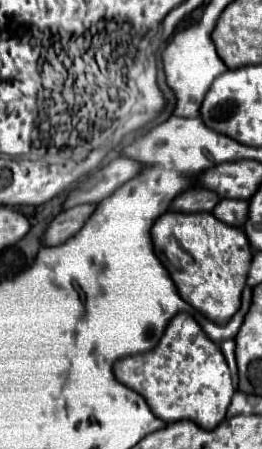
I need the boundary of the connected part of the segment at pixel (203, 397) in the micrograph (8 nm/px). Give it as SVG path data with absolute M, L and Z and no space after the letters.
M185 312L171 318L155 348L115 362L113 376L127 388L141 394L151 412L163 422L191 420L205 430L213 430L225 418L235 392L219 346L205 338L201 326Z

